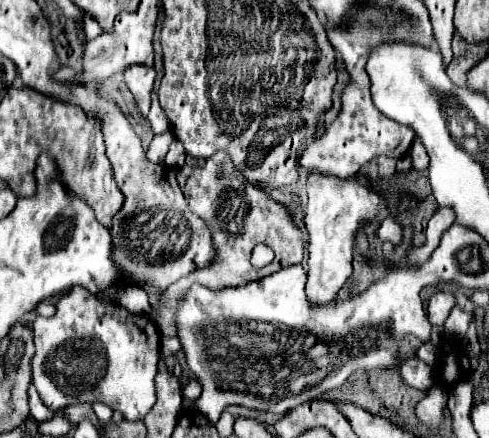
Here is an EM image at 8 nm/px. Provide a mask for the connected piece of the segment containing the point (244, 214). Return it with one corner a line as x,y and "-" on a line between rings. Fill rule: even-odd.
215,154
213,158
207,160
205,166
213,166
213,172
209,172
209,182
203,184
201,174
197,178
193,178
191,174
189,174
189,178
185,178
185,174
181,174
183,182
179,182
179,186
189,202
191,212
199,214
207,222
207,226
213,234
215,248
219,252
219,260
217,260
217,264
189,274
181,282
177,282
173,288
165,290
165,298
163,298
165,306
161,308
161,334
163,336
175,336
175,332
177,332
175,324
173,324
175,306
181,300
181,296
187,292
187,288
191,288
193,284
201,284
211,290
221,290
227,286
243,286
245,282
265,278
283,268
289,268
293,264
301,264
301,260
303,260
301,230
295,226
291,214
281,204
271,200
261,190
249,186
245,182
245,178
235,170
235,166
231,166
231,158
227,154
223,154
223,158
-
221,160
225,162
223,180
217,178
217,166
-
257,244
267,244
275,252
273,262
263,266
261,270
257,270
255,266
249,264
251,252

